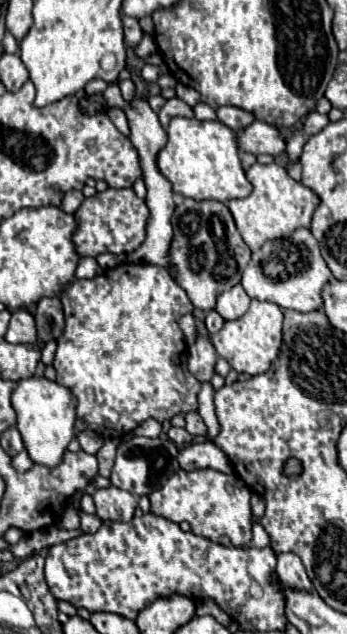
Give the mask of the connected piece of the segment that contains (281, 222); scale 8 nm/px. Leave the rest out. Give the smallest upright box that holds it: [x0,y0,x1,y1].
[228,162,320,250]

